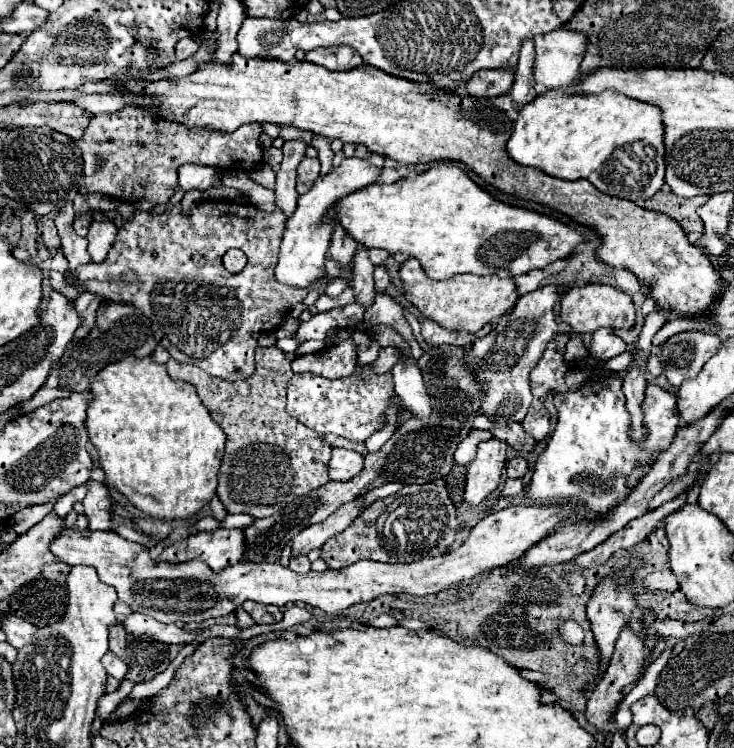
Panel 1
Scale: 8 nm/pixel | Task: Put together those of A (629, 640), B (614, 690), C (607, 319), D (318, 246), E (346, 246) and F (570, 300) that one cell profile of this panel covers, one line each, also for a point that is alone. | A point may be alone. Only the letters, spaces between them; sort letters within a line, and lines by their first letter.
A B
C F
D
E

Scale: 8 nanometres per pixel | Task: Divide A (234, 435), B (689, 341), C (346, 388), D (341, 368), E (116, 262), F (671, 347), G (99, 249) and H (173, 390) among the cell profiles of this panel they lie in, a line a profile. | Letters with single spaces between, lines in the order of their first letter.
A
B F
C
D
E
G
H

